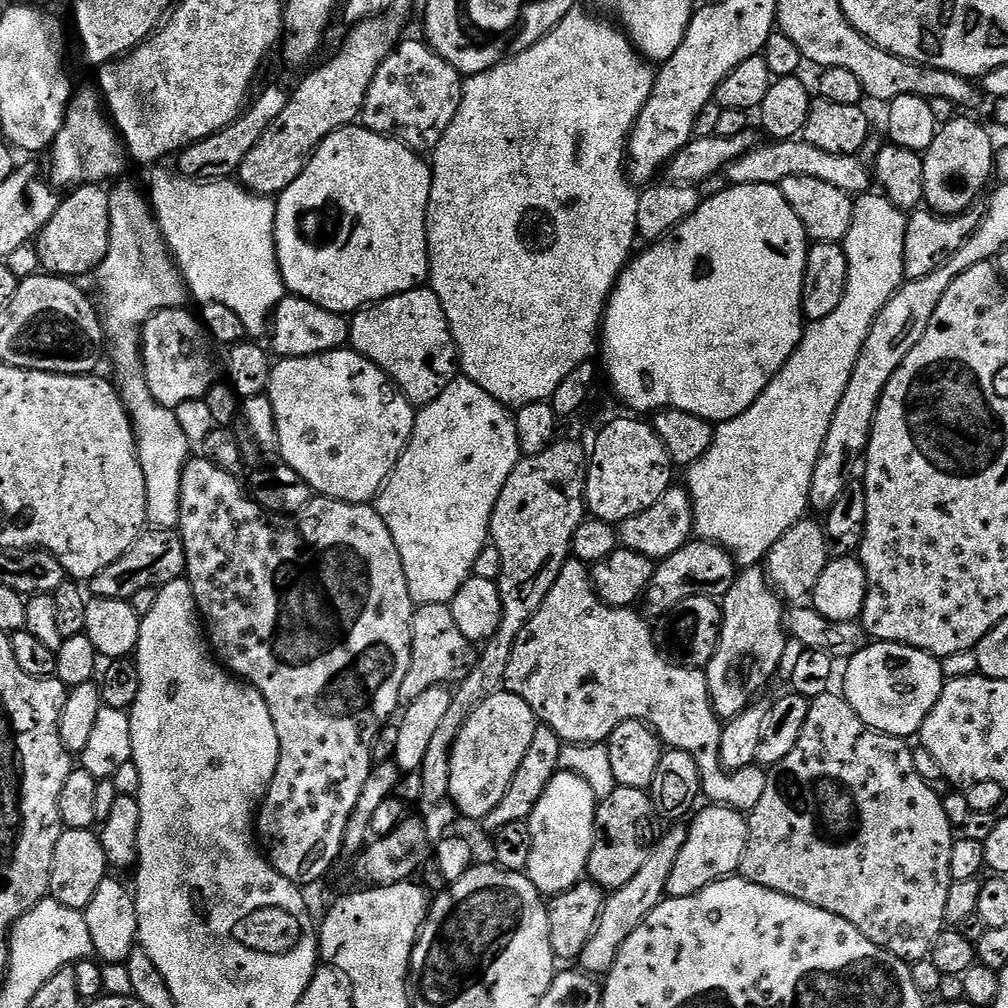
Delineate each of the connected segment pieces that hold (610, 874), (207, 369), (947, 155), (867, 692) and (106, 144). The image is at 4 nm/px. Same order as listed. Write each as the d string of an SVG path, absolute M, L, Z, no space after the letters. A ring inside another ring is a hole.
M616 787L605 800L596 806L596 837L588 859L587 879L605 890L615 890L626 886L638 870L650 858L658 843L656 832L658 813L651 795L643 788Z
M167 308L152 315L142 325L142 363L150 394L162 406L175 410L182 402L202 400L217 383L218 345L204 327L199 315L191 316L184 308ZM144 356L144 357L143 357Z
M960 114L956 120L941 127L936 133L934 142L927 152L923 153L926 182L924 183L924 199L931 211L941 216L959 216L973 207L972 203L984 192L988 179L993 179L996 166L997 145L992 145L992 136L976 120L971 120L971 115Z
M887 642L869 643L847 661L842 695L862 722L876 732L915 737L942 694L946 677L941 661L917 648Z
M84 88L75 93L71 99L71 104L68 107L68 113L65 115L65 122L62 126L61 130L58 131L57 138L53 141L50 147L50 155L52 154L52 180L54 183L57 184L55 187L57 189L64 188L63 190L72 190L75 189L77 186L81 184L98 184L103 185L105 182L104 180L112 180L115 181L117 178L115 176L120 176L124 172L124 144L120 141L120 136L118 133L115 132L114 129L111 128L108 124L100 124L100 96L98 93L95 92L92 88Z

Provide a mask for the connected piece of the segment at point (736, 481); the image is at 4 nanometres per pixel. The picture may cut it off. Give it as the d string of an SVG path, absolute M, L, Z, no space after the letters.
M864 194L852 205L852 225L844 236L842 247L848 263L846 294L838 306L826 318L811 321L804 329L800 344L790 354L782 370L766 386L764 393L742 414L733 420L725 420L715 429L712 445L698 462L687 469L686 487L692 496L692 509L696 519L695 535L709 540L732 553L741 569L757 567L768 552L800 520L805 519L810 505L810 478L818 462L818 454L824 445L834 410L846 394L846 386L854 374L858 354L878 318L878 314L890 302L890 298L904 279L904 247L908 216L898 206L889 202L883 194Z

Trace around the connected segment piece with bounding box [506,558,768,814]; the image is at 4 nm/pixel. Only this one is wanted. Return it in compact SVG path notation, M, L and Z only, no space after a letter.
M575 558L568 559L550 588L550 594L546 594L534 618L528 620L514 642L510 666L506 670L507 691L522 698L537 721L554 730L564 744L604 744L622 722L643 720L669 749L691 754L698 766L703 799L709 805L733 808L741 814L752 812L754 806L762 802L762 794L766 794L768 772L760 766L730 772L721 764L722 721L712 705L707 671L684 668L669 660L661 645L660 648L656 645L652 628L647 624L649 621L641 616L632 608L611 608L600 600L592 584L589 565Z

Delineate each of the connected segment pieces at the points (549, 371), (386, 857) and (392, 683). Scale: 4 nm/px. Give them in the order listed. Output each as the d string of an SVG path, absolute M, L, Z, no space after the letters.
M580 6L572 8L570 14L566 14L566 18L562 18L562 22L558 22L555 30L547 32L538 43L530 46L525 52L518 54L512 60L504 60L498 66L494 66L482 74L467 77L464 80L464 101L460 104L458 114L451 126L446 130L442 142L438 142L438 146L431 153L432 189L430 190L430 202L428 203L428 275L430 277L430 287L434 294L438 294L438 298L442 302L442 310L446 314L448 325L452 331L452 337L456 343L458 364L462 369L463 375L467 379L473 380L478 386L482 386L482 390L486 390L486 394L493 396L499 404L503 404L509 410L518 410L522 406L543 404L551 401L554 390L558 390L558 386L562 386L562 382L566 382L567 376L574 374L574 370L578 370L578 366L589 363L593 359L592 355L596 352L596 344L598 352L598 345L602 340L605 309L608 307L608 300L612 297L612 289L616 287L621 274L628 267L628 261L634 255L632 247L638 244L636 227L638 226L638 198L640 197L640 192L634 187L633 181L626 171L626 157L632 138L632 131L636 129L636 124L639 122L641 114L647 108L648 101L651 100L653 92L656 91L658 72L645 57L640 55L636 45L623 27L618 26L618 28L615 28L611 24L611 22L613 23L611 19L608 19L609 21L599 20L598 17L591 16L588 12L583 12L582 8Z
M451 803L437 804L424 821L405 818L390 834L373 839L360 853L356 864L356 876L364 886L383 886L386 884L403 884L416 871L429 863L436 841L443 840L448 828L458 820L458 812Z
M203 458L189 459L188 465L184 467L178 531L186 546L186 579L194 590L196 606L213 653L233 676L258 689L266 706L270 706L270 718L274 718L274 730L278 730L280 761L278 770L274 770L268 793L264 796L264 803L258 809L255 831L258 833L259 847L267 856L272 868L278 870L278 874L282 874L293 884L305 886L304 884L312 884L315 880L322 879L335 866L336 859L341 859L346 824L350 814L354 814L354 808L358 806L358 798L362 798L362 788L366 786L366 778L370 778L374 767L372 746L381 730L391 721L388 719L392 715L395 717L401 707L400 691L402 682L406 682L412 657L414 605L406 582L406 570L398 554L398 546L394 546L394 538L386 522L382 522L371 503L348 504L344 500L316 498L294 516L278 516L257 504L246 491L245 485L243 488L236 480L239 479L233 473L218 470L214 462Z

